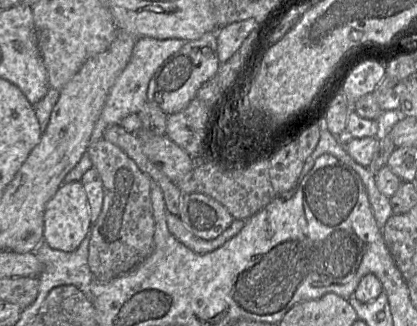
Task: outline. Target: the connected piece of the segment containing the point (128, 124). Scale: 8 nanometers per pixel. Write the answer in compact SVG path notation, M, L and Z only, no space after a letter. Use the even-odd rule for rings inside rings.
M139 37L133 48L131 58L112 86L103 109L94 126L90 143L103 138L104 131L110 125L120 124L126 131L136 133L142 128L142 121L137 114L147 101L149 82L160 65L177 52L186 41L182 39L155 39Z

